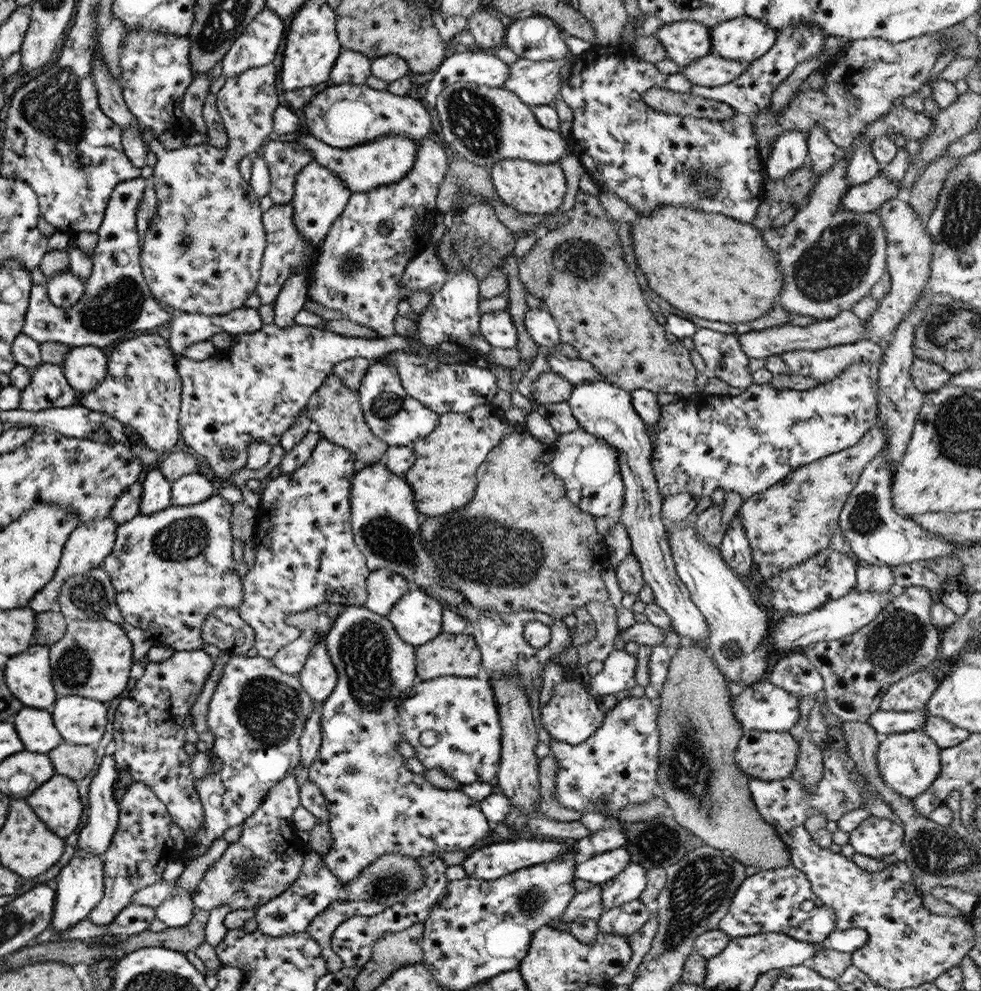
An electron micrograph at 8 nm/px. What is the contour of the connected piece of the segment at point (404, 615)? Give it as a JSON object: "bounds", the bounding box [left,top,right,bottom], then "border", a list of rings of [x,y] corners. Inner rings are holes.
{"bounds":[386,587,442,647],"border":[[[412,587],[395,601],[386,617],[401,640],[417,647],[441,633],[442,608],[437,599]]]}

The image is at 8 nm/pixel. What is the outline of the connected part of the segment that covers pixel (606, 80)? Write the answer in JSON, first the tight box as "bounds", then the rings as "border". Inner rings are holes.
{"bounds":[560,25,827,224],"border":[[[787,25],[783,28],[777,29],[773,46],[771,46],[763,56],[749,62],[747,64],[747,70],[741,72],[741,76],[737,76],[735,80],[731,80],[731,82],[727,82],[727,84],[721,84],[721,86],[715,87],[694,85],[689,81],[689,79],[687,79],[687,77],[683,77],[679,72],[664,75],[659,72],[656,64],[638,59],[629,49],[626,49],[623,46],[602,46],[593,44],[591,48],[574,57],[567,82],[562,84],[560,87],[561,98],[563,102],[571,108],[573,116],[568,145],[571,155],[577,157],[577,160],[579,160],[581,166],[584,168],[584,172],[591,177],[591,180],[593,180],[599,188],[604,188],[615,194],[617,198],[621,198],[621,200],[626,202],[628,208],[631,208],[635,214],[643,214],[643,216],[647,216],[649,212],[653,212],[653,210],[659,208],[661,204],[669,204],[669,206],[683,206],[683,208],[693,208],[693,210],[697,208],[708,212],[717,212],[717,214],[722,214],[723,216],[727,216],[730,219],[737,220],[743,224],[750,224],[751,220],[753,220],[753,216],[755,216],[755,208],[765,200],[762,194],[762,187],[763,182],[768,180],[765,176],[765,165],[762,163],[762,159],[758,157],[757,137],[755,137],[755,131],[753,131],[753,125],[751,125],[751,122],[753,122],[753,116],[755,116],[759,110],[765,110],[765,108],[768,108],[771,103],[771,92],[773,92],[774,88],[779,84],[779,82],[781,82],[781,80],[791,74],[791,70],[793,70],[797,64],[805,62],[805,60],[811,60],[811,58],[817,58],[817,56],[823,56],[823,52],[825,52],[825,46],[823,45],[825,44],[825,38],[827,38],[827,33],[821,31],[821,28],[815,27],[815,25]],[[667,84],[689,84],[689,92],[691,92],[689,95],[716,99],[723,103],[727,103],[727,105],[733,109],[733,118],[731,118],[731,120],[721,120],[721,122],[719,122],[719,120],[709,120],[709,118],[694,118],[691,116],[677,116],[677,114],[665,114],[665,112],[653,110],[651,106],[647,106],[647,104],[643,102],[643,98],[641,98],[643,92],[651,87],[665,87]]]}

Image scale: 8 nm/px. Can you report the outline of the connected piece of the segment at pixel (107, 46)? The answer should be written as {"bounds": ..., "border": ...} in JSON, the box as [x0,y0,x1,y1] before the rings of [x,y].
{"bounds":[99,17,126,82],"border":[[[111,17],[109,24],[103,28],[99,34],[99,45],[101,48],[101,59],[105,62],[105,66],[109,70],[111,77],[119,82],[119,45],[122,39],[121,36],[126,33],[126,28],[117,18]]]}

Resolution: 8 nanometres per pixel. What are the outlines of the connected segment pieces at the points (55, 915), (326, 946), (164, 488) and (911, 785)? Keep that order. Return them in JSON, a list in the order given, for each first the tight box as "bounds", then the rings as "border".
[{"bounds":[49,852,103,935],"border":[[[75,852],[66,866],[56,875],[54,906],[49,925],[61,935],[65,929],[71,929],[75,923],[88,918],[91,911],[101,900],[103,888],[103,860],[102,855],[92,856],[86,852]]]},{"bounds":[307,900,385,974],"border":[[[335,900],[307,924],[307,934],[317,942],[327,973],[333,974],[342,968],[341,958],[333,952],[330,945],[335,928],[345,919],[353,916],[374,916],[382,913],[384,909],[385,906],[375,902]]]},{"bounds":[138,469,170,514],"border":[[[152,469],[141,482],[142,496],[138,506],[141,514],[151,514],[167,508],[170,504],[170,483],[158,469]]]},{"bounds":[875,730,940,799],"border":[[[922,730],[891,733],[879,739],[875,762],[881,780],[899,796],[913,799],[925,792],[939,774],[940,748]]]}]

